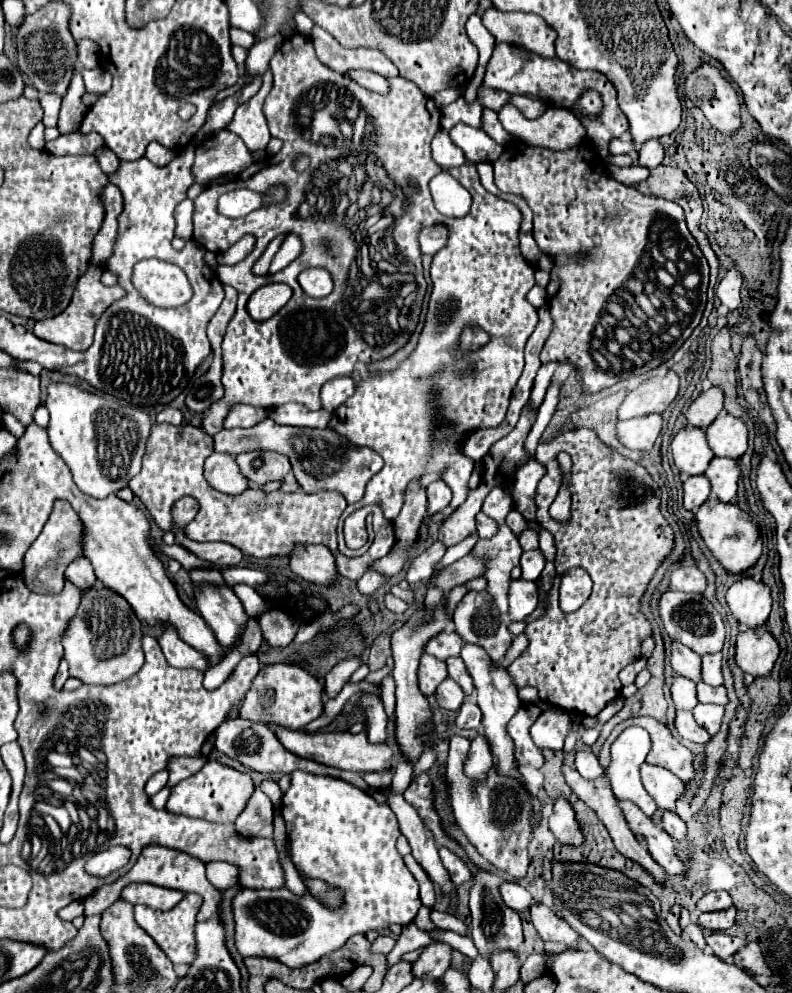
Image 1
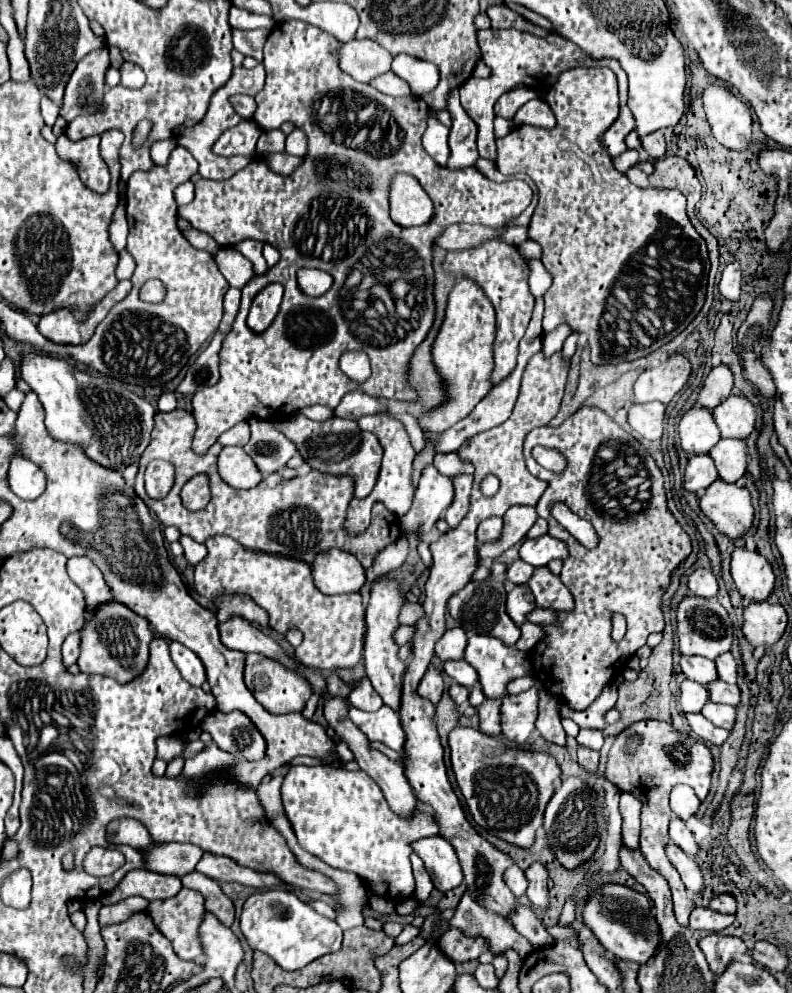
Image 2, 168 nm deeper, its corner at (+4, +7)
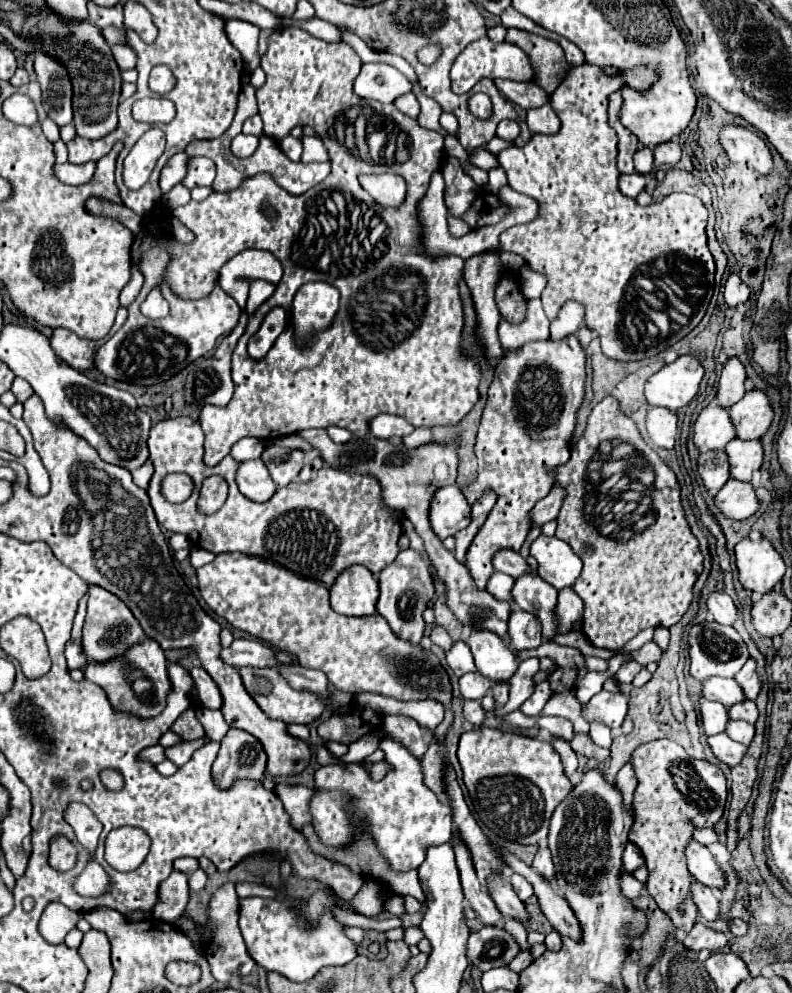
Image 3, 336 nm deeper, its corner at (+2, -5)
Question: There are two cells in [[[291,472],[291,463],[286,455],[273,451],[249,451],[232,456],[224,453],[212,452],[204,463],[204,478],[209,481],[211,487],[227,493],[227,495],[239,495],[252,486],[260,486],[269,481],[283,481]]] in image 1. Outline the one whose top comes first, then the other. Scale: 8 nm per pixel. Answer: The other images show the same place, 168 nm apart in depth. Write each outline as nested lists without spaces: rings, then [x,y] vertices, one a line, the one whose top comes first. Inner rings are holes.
[[[249,451],[235,456],[240,472],[252,486],[269,481],[283,481],[291,472],[291,463],[286,455],[273,451]]]
[[[224,453],[209,454],[204,463],[203,475],[211,487],[227,495],[239,495],[252,487],[248,479],[240,472],[235,456]]]

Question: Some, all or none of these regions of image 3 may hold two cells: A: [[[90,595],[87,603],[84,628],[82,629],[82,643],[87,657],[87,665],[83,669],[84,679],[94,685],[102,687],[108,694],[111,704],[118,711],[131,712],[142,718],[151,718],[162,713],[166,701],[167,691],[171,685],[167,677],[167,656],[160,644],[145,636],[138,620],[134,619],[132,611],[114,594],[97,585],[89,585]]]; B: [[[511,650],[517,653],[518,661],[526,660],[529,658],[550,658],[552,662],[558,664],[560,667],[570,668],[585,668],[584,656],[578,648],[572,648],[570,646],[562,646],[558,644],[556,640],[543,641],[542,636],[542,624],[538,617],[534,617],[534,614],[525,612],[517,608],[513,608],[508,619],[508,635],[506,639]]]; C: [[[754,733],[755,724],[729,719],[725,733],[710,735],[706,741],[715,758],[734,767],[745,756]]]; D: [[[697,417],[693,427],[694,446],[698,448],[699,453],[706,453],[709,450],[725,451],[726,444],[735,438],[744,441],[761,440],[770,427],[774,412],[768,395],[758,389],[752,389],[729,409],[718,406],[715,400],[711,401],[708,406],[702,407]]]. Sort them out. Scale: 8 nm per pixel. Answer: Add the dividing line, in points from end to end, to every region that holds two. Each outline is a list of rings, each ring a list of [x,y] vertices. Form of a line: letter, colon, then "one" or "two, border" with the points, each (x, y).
A: two, border (145, 637), (130, 645), (116, 656), (107, 658), (104, 661), (92, 660), (88, 662)
B: two, border (543, 641), (536, 647), (520, 649), (516, 652)
C: two, border (724, 733), (735, 740), (746, 747)
D: two, border (729, 409), (729, 420), (735, 437)

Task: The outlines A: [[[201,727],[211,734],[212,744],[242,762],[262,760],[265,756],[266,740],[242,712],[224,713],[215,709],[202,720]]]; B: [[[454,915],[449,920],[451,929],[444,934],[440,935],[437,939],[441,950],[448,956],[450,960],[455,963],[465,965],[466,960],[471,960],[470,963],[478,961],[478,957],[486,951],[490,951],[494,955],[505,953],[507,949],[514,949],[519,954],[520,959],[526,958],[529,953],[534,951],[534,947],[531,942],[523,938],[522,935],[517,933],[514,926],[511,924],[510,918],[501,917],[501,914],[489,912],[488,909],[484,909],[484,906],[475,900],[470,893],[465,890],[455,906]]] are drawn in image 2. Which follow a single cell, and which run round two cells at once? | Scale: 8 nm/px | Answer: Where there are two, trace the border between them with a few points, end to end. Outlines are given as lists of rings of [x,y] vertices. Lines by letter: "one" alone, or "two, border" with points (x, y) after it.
A: one
B: two, border (451, 928), (460, 929), (468, 936), (482, 937), (487, 942), (489, 949)

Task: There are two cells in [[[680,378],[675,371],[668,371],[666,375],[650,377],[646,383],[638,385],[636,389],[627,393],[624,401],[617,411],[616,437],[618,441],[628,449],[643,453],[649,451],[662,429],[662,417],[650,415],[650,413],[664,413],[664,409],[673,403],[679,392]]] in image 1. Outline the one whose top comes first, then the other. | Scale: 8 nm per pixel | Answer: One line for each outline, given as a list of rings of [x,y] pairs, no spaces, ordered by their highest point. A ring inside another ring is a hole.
[[[675,371],[648,378],[646,383],[638,385],[636,389],[627,393],[619,405],[617,420],[634,419],[648,416],[650,413],[664,413],[664,409],[677,397],[680,382]]]
[[[648,415],[634,419],[617,420],[616,437],[628,449],[643,453],[649,451],[662,429],[660,415]]]

